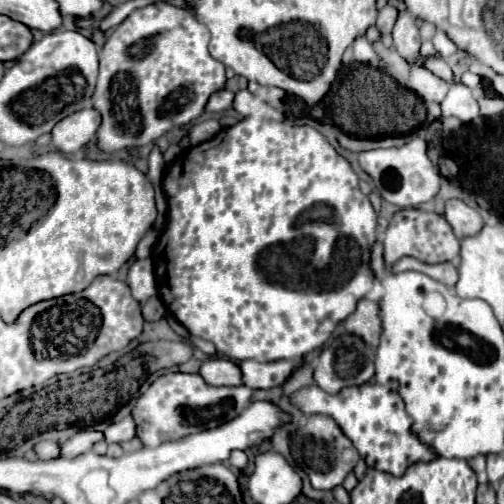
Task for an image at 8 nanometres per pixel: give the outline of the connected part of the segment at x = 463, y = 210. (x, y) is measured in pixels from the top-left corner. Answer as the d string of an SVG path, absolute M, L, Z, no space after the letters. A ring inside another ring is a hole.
M447 200L445 202L445 218L451 224L457 238L477 234L483 224L483 218L479 216L479 212L469 208L463 200Z

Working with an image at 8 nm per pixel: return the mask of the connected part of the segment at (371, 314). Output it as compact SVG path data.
M361 300L357 304L357 310L347 316L345 320L347 330L361 336L369 346L377 348L381 338L381 316L379 316L379 304L373 300Z

